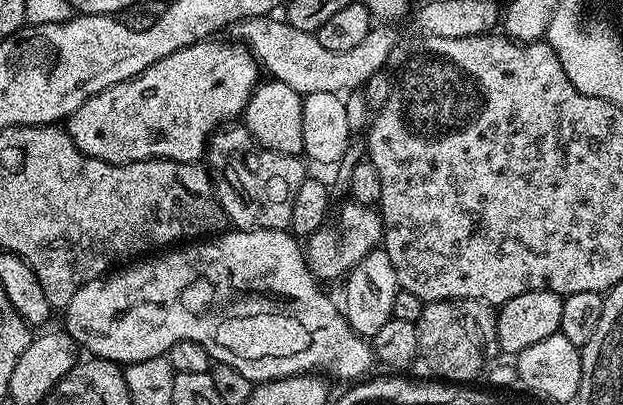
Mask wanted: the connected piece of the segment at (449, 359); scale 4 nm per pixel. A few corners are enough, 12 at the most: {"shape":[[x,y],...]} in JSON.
{"shape":[[481,299],[425,303],[419,358],[471,384],[501,354]]}

